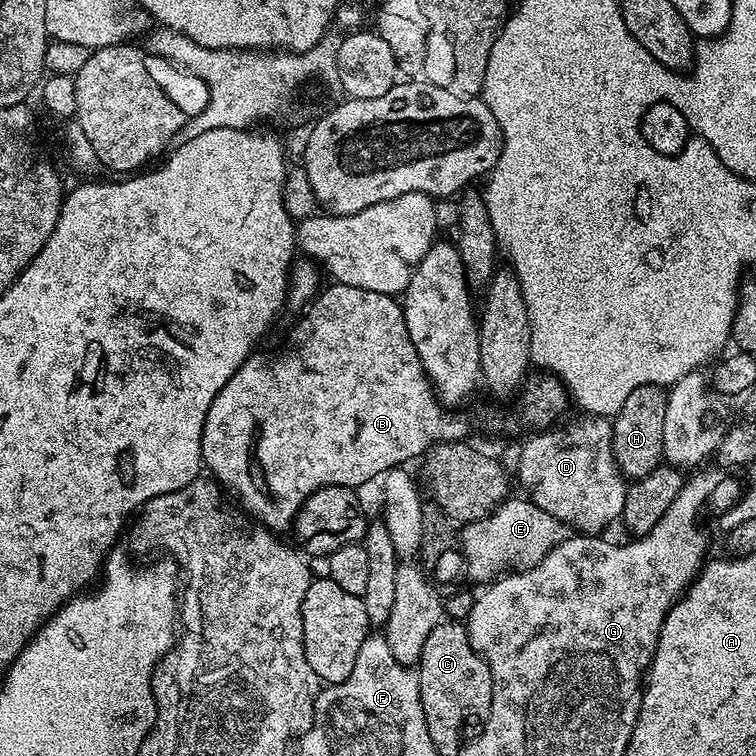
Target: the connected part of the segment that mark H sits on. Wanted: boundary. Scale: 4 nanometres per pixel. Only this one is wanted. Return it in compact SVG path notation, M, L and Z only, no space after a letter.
M661 385L638 386L638 390L630 390L626 402L622 402L622 410L611 417L612 453L620 467L620 475L629 481L640 480L655 468L661 467L664 460L662 422L666 422L667 401L667 391Z

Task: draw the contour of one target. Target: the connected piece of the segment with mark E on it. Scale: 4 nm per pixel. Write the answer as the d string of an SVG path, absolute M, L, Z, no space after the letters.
M522 496L521 498L511 497L501 503L490 516L484 519L467 521L461 528L463 530L460 538L460 553L452 550L440 556L438 573L440 572L440 578L444 582L452 582L458 579L464 572L468 579L486 584L502 576L509 568L514 568L521 564L532 567L554 545L564 541L572 534L572 530L568 527L568 524L562 523L560 519L554 518L552 514L548 514L546 510L542 510L541 507L538 507L531 500Z

